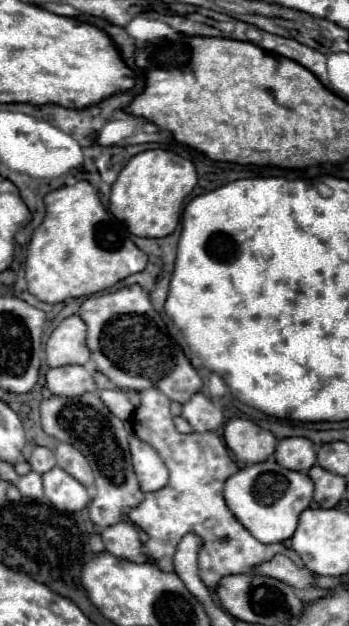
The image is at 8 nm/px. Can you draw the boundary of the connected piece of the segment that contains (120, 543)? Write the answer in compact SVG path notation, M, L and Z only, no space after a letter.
M121 521L119 525L109 525L105 531L105 549L121 559L129 561L151 561L143 555L141 551L141 539L139 539L139 529L133 523Z

